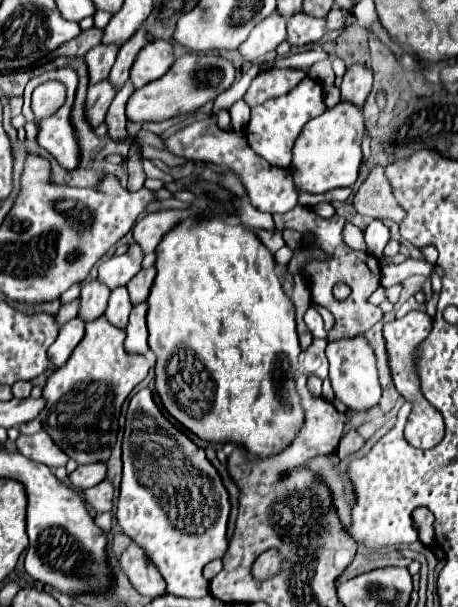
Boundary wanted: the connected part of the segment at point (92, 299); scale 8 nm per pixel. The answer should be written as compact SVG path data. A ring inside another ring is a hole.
M93 280L93 282L85 284L83 290L81 290L81 310L79 310L79 316L85 322L103 316L105 308L107 308L109 294L111 294L111 290L103 282L99 282L99 280Z

